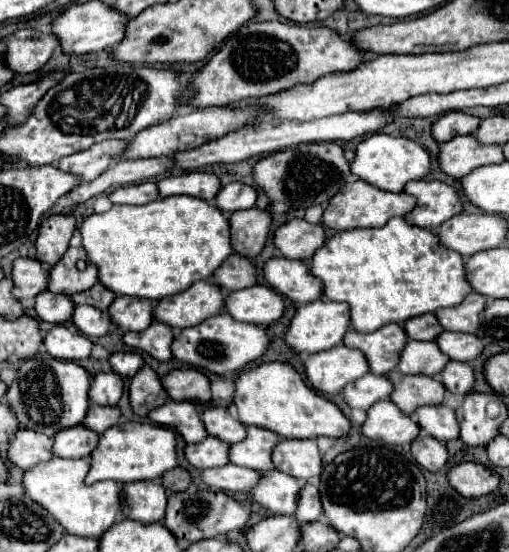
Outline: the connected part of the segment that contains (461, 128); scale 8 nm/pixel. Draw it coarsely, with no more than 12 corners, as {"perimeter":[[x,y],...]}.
{"perimeter":[[447,112],[433,124],[437,142],[473,134],[481,120]]}

